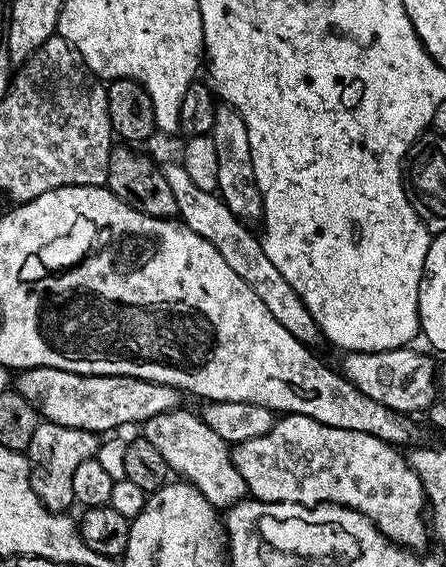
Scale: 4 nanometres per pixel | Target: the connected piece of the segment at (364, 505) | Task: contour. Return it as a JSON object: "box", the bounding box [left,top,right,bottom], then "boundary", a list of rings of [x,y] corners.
{"box":[230,414,428,550],"boundary":[[[282,414],[275,419],[272,430],[268,430],[268,434],[260,434],[260,438],[248,438],[248,442],[240,442],[233,445],[230,457],[236,466],[236,470],[240,470],[240,478],[244,478],[247,493],[255,500],[263,500],[269,504],[309,504],[311,506],[316,504],[339,504],[364,514],[393,544],[401,544],[402,547],[411,550],[422,550],[425,549],[422,547],[426,544],[426,536],[428,540],[428,516],[426,513],[428,505],[426,503],[426,495],[416,470],[410,468],[409,459],[405,455],[401,456],[398,452],[401,451],[395,445],[384,442],[372,434],[364,434],[360,430],[340,430],[336,426],[324,426],[307,416]]]}

